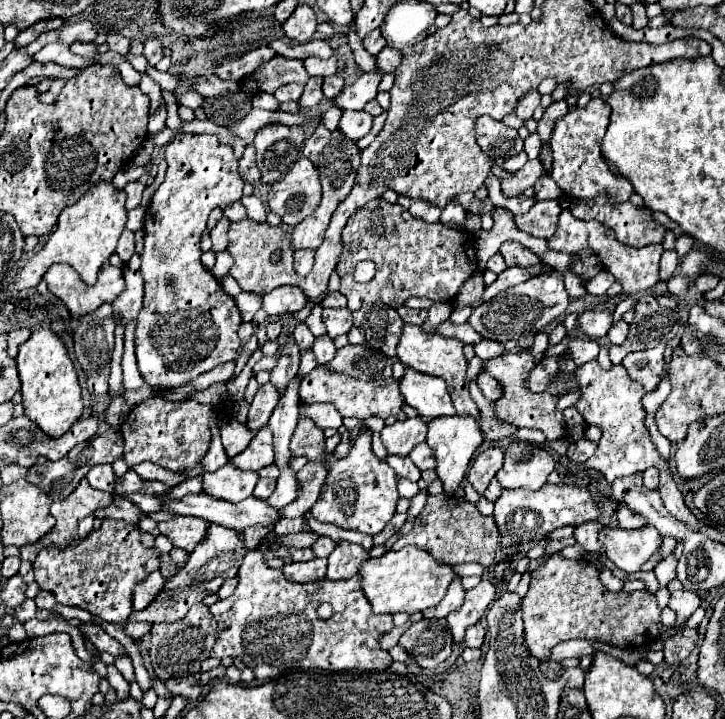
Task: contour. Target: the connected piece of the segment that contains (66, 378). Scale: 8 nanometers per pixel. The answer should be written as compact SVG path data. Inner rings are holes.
M49 327L31 333L31 337L19 347L17 367L21 377L25 415L33 419L47 435L61 437L63 433L67 433L69 427L75 421L79 421L83 413L83 399L81 399L81 387L75 367L59 335Z

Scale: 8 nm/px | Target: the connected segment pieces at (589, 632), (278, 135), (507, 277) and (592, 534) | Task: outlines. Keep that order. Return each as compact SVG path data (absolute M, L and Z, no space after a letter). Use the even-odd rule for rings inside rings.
M559 553L551 555L545 565L531 573L531 585L521 603L525 621L525 639L531 645L531 653L549 661L551 649L569 639L591 639L603 643L619 643L619 647L643 647L661 633L661 621L657 599L651 591L621 591L611 593L603 587L599 571L589 559L567 559Z
M267 123L255 137L257 167L265 183L279 181L299 159L305 141L303 127Z
M539 263L539 265L535 265L535 267L527 267L527 269L507 267L507 269L497 277L497 281L485 289L483 299L493 299L493 297L499 295L501 291L505 291L505 289L509 289L509 287L513 287L513 285L525 283L525 281L529 281L529 279L541 275L541 273L547 273L547 271L551 271L551 269L553 269L553 267L551 267L551 265L545 265L545 263Z
M587 521L587 523L581 523L579 527L575 527L573 531L573 537L579 545L583 545L589 553L593 551L601 551L603 553L603 547L599 547L599 541L597 541L597 533L603 529L603 525L599 521Z

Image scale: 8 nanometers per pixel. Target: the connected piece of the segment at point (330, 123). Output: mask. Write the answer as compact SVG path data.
M331 107L331 109L327 109L325 113L321 113L319 121L321 121L329 131L337 131L337 129L339 129L339 119L341 119L341 115L343 115L343 111L341 111L339 107Z

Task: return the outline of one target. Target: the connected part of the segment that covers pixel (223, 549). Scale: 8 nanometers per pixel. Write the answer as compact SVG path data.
M209 523L207 531L211 531L209 535L205 535L205 539L199 543L199 547L195 547L195 551L191 553L187 565L183 569L179 569L177 575L169 577L163 591L157 595L157 599L143 611L133 611L130 621L147 621L151 625L155 623L173 623L173 621L179 621L187 615L187 611L203 601L207 595L213 595L219 591L221 583L229 577L235 577L241 563L243 563L243 557L247 553L247 547L243 545L243 535L239 531L231 531L227 527L221 527L221 525L215 525L215 523Z

